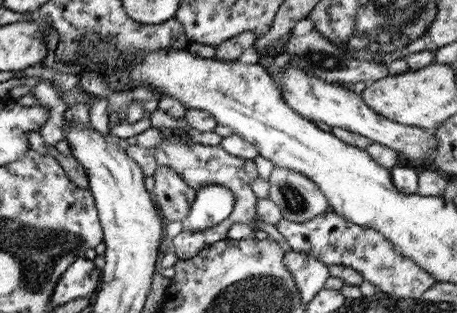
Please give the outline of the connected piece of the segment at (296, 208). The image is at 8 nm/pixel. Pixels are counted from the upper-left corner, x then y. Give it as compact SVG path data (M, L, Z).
M274 165L267 181L267 199L276 204L284 220L302 223L329 210L320 189L300 173Z

